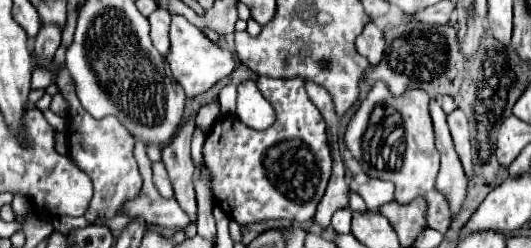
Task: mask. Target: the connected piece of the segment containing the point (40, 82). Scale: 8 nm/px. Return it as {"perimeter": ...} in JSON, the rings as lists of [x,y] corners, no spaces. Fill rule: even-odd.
{"perimeter":[[[35,69],[33,71],[33,79],[31,79],[31,89],[45,89],[47,85],[53,83],[53,75],[49,71],[43,69]]]}

